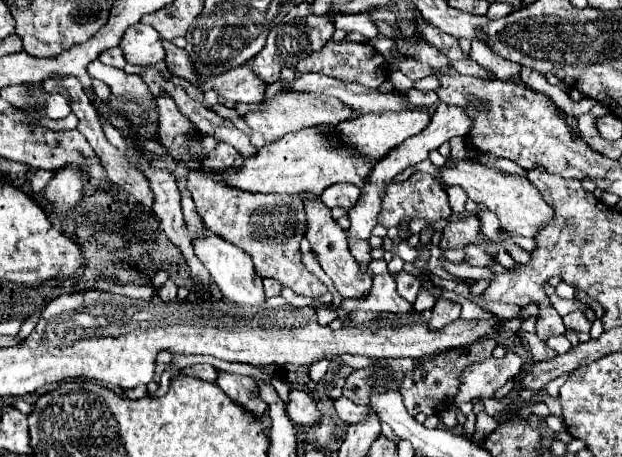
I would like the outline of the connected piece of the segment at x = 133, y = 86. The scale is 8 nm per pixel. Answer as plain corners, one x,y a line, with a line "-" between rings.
95,59
95,63
89,63
87,73
91,75
91,79
105,81
111,87
111,93
115,97
127,97
129,101
135,101
135,103
145,105
145,107
155,103
151,91
143,83
143,79
137,75
127,75
121,69
103,65
99,59

